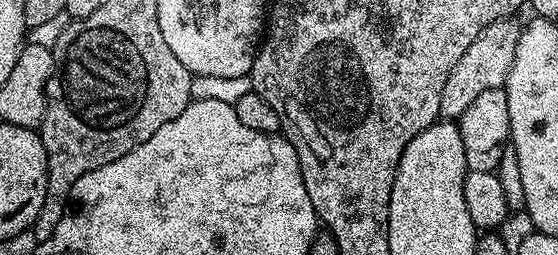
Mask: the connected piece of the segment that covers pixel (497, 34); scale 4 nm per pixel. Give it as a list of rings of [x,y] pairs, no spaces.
[[[509,17],[486,25],[486,29],[482,29],[482,33],[474,37],[474,45],[470,45],[470,49],[462,53],[458,65],[454,65],[450,77],[446,77],[446,89],[442,89],[440,113],[445,120],[459,120],[470,101],[478,97],[478,93],[504,86],[510,73],[510,65],[514,65],[514,49],[518,49],[518,37],[522,30],[521,24],[516,24],[516,21],[515,18]]]

